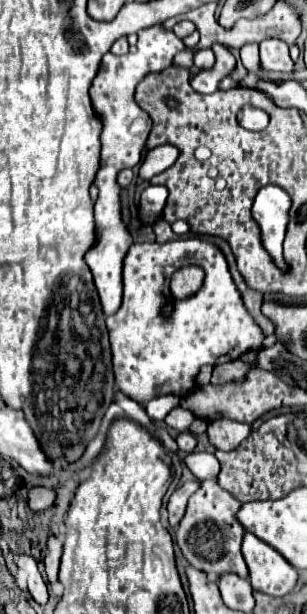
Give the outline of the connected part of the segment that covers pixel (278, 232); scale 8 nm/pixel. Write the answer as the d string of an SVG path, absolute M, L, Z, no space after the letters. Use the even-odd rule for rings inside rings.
M276 184L264 186L252 206L252 216L260 227L264 248L274 256L278 266L286 266L282 260L282 244L290 220L290 206L290 196Z

